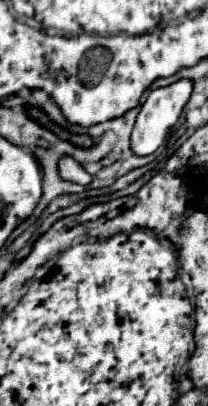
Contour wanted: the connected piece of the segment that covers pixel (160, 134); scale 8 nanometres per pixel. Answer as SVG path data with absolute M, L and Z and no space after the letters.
M181 80L173 86L151 90L131 134L131 152L135 156L149 156L165 142L189 96L191 86L181 86Z

